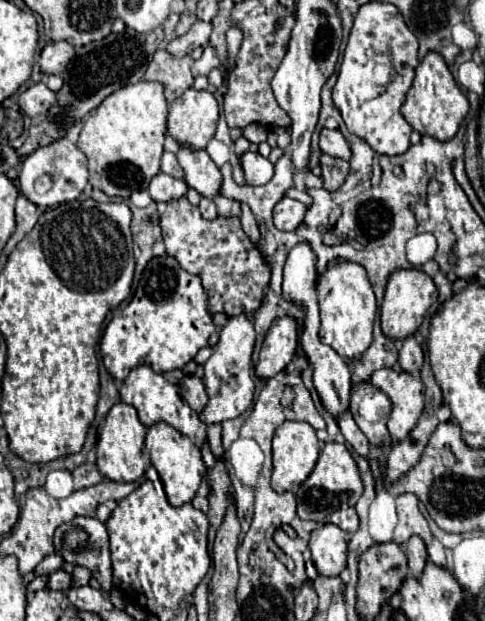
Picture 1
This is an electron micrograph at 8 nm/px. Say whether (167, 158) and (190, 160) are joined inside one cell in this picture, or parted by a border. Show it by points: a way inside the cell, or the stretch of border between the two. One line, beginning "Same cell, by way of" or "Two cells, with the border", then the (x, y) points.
Two cells, with the border (176, 153), (178, 161), (180, 162), (182, 169), (184, 169), (185, 180)

